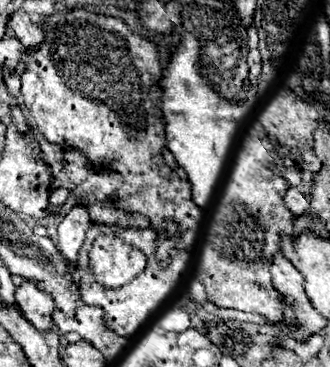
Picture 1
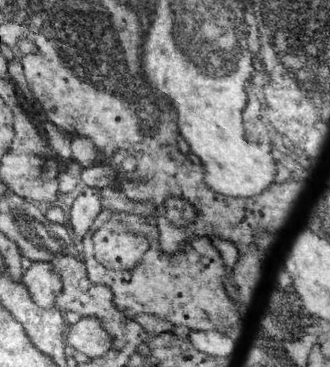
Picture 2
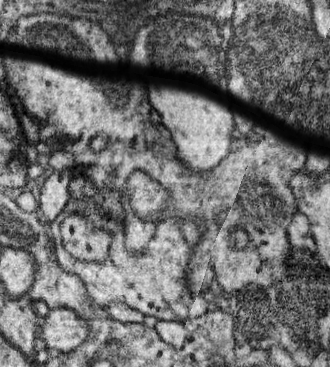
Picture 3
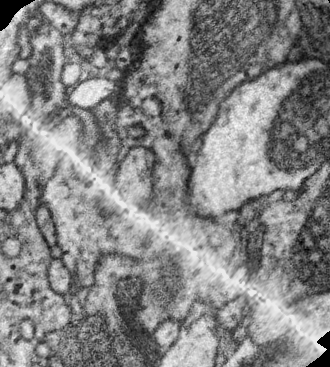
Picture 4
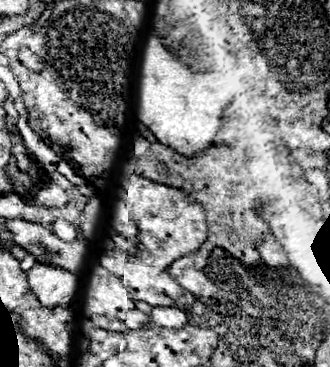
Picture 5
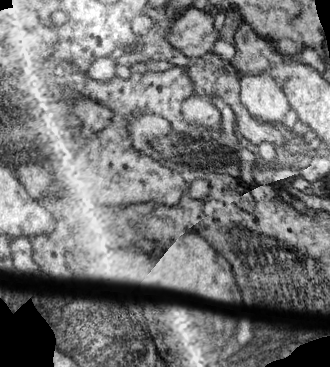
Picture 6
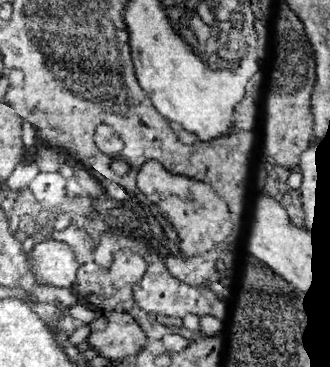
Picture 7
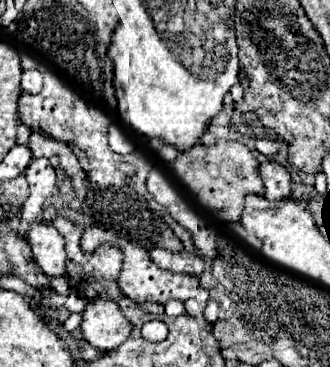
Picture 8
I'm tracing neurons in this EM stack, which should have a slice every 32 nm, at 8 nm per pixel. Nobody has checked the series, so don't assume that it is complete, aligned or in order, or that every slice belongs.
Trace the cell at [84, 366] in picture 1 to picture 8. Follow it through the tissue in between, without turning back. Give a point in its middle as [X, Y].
[104, 325]

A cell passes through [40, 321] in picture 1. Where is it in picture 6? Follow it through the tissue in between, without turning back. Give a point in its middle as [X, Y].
[265, 101]

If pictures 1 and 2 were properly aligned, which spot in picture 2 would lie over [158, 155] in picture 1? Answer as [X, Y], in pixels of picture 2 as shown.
[170, 140]

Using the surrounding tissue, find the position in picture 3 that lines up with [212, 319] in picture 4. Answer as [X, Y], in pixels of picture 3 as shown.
[310, 173]

